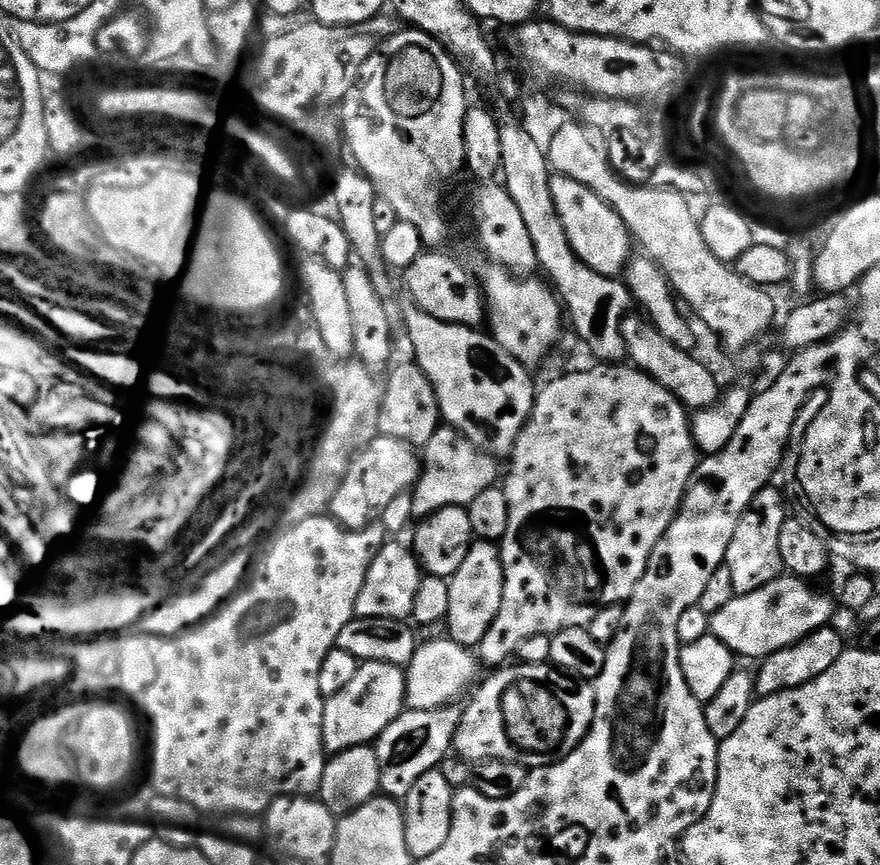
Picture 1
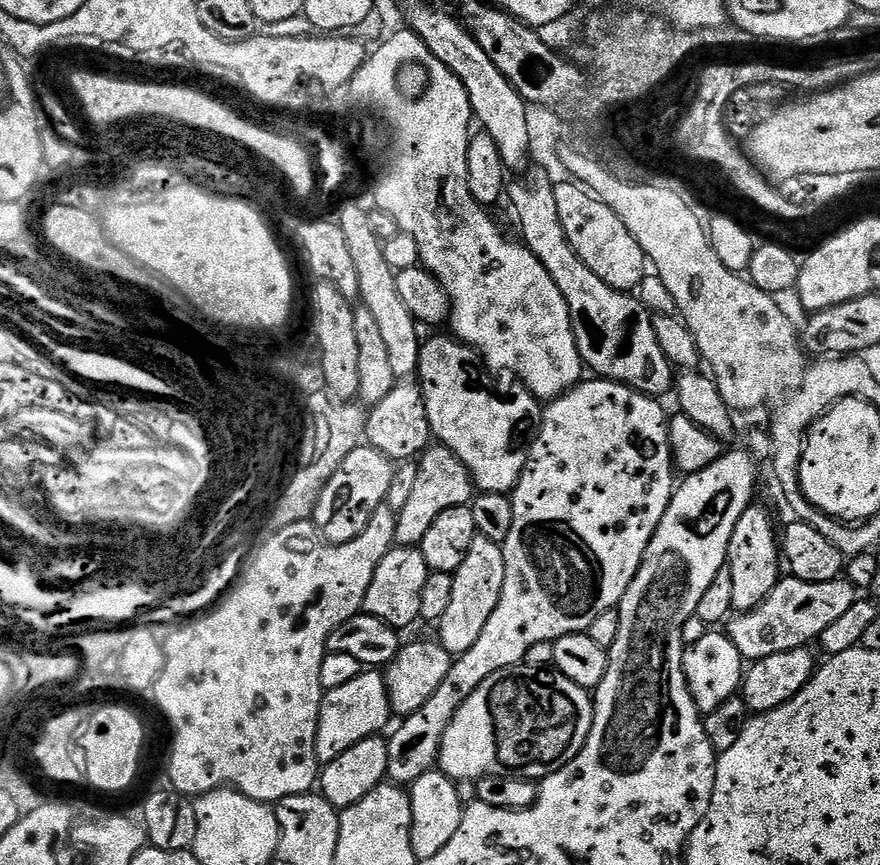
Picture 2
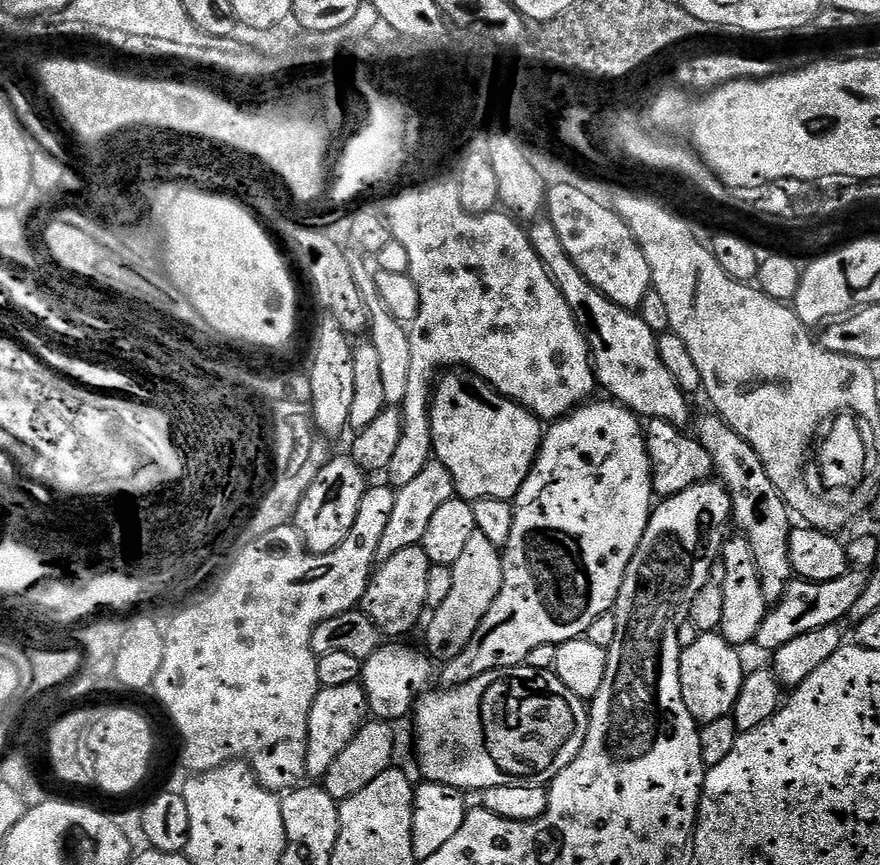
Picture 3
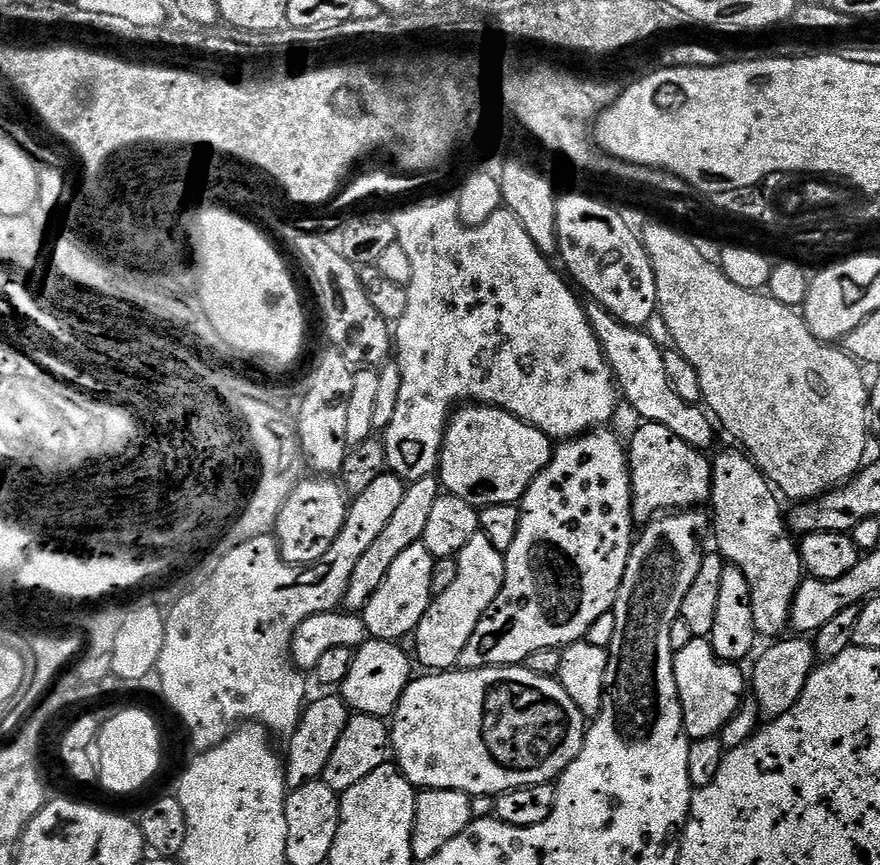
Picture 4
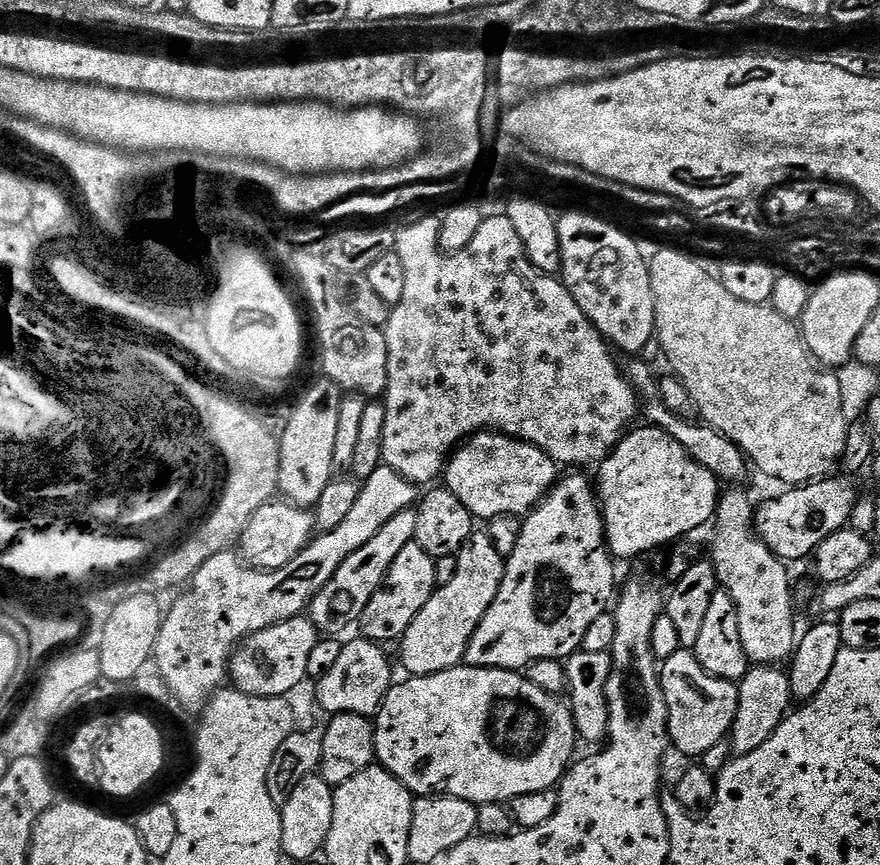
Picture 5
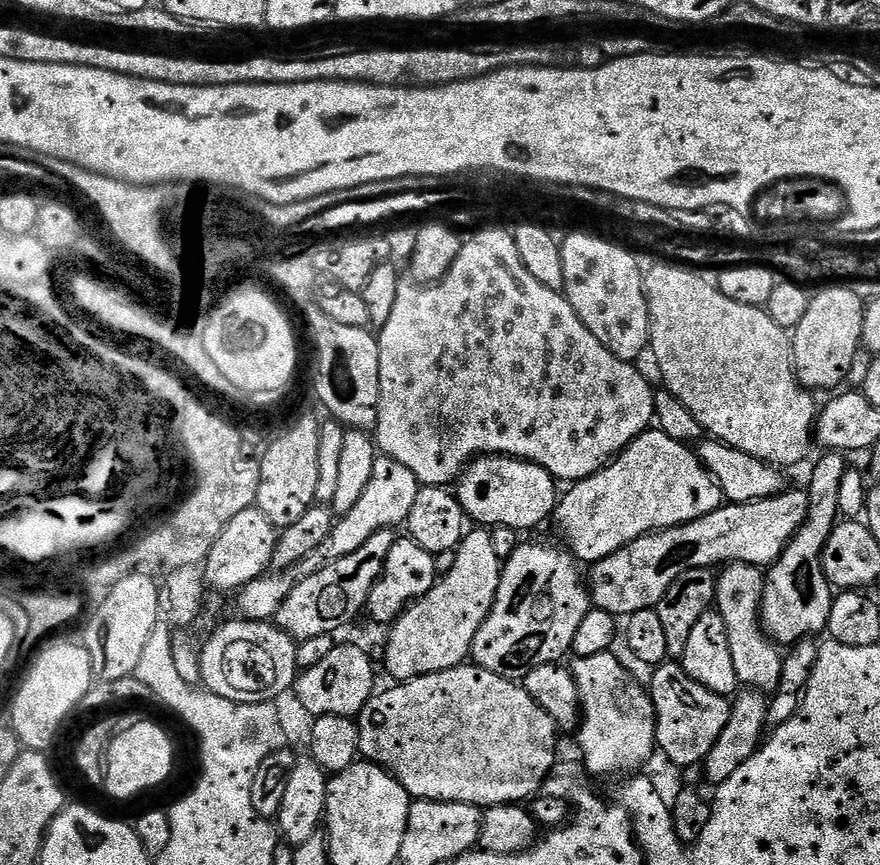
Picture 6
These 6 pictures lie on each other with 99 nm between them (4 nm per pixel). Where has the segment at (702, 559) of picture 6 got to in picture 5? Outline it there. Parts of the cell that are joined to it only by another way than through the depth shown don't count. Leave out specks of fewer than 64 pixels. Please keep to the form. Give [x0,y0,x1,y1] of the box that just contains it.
[754,474,856,562]

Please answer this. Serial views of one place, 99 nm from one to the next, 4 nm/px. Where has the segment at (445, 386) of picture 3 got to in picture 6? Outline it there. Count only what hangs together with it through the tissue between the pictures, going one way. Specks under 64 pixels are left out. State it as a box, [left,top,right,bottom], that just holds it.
[454,456,558,529]

